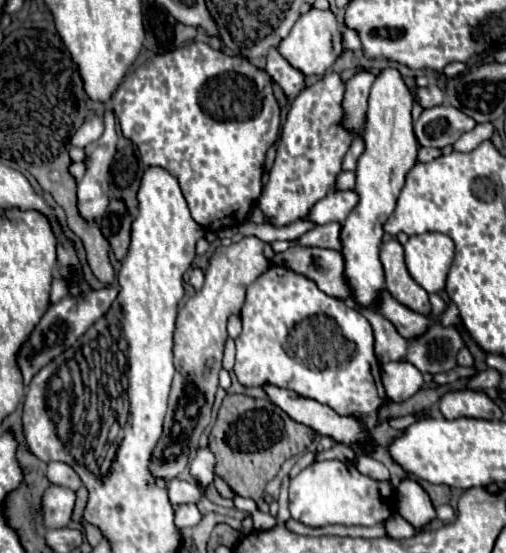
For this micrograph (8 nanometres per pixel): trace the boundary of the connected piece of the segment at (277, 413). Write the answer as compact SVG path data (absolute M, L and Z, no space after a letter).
M226 394L218 420L210 430L208 448L216 456L216 474L234 494L260 500L264 486L278 474L280 466L306 452L316 432L310 426L294 422L270 400L258 400L242 394Z

